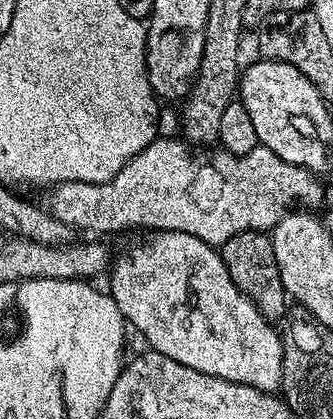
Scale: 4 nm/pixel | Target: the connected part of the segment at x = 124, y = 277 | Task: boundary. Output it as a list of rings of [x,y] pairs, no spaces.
[[[157,230],[149,233],[147,238],[148,246],[132,246],[125,254],[120,254],[117,258],[115,255],[114,265],[110,270],[110,275],[112,274],[110,293],[118,304],[125,323],[131,329],[133,326],[148,341],[147,345],[151,349],[157,350],[162,356],[170,356],[170,360],[178,360],[178,364],[186,364],[186,368],[194,368],[198,372],[206,372],[210,376],[218,376],[222,380],[230,380],[234,384],[246,384],[255,390],[279,391],[281,389],[280,381],[282,380],[282,360],[284,359],[285,343],[280,342],[279,336],[276,335],[276,330],[272,327],[275,325],[269,319],[262,317],[255,304],[238,288],[238,284],[234,284],[234,280],[230,280],[230,272],[222,260],[219,249],[198,240],[198,236],[190,236],[186,232],[174,232],[173,230]]]

